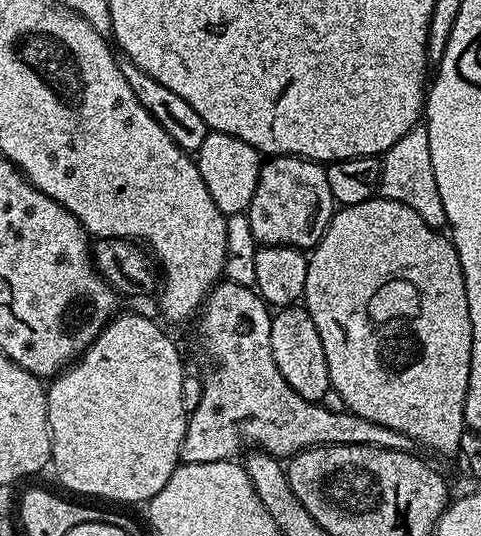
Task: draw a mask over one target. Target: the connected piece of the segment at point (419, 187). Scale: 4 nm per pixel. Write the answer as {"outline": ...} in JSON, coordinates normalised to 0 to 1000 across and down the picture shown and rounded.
{"outline":[[[869,235],[838,250],[838,257],[830,257],[830,265],[821,265],[821,272],[790,293],[790,300],[790,364],[805,373],[838,377],[838,384],[854,384],[854,392],[863,392],[863,399],[871,399],[871,407],[904,429],[923,427],[921,369],[913,369],[913,347],[904,347],[904,310],[896,310],[896,265],[888,257],[886,239]]]}

